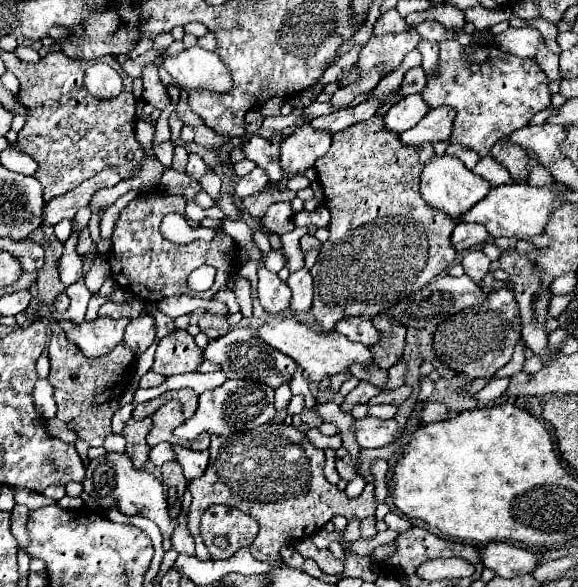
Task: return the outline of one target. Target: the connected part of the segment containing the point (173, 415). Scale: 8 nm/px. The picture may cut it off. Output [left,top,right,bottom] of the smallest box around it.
[147,401,183,447]

